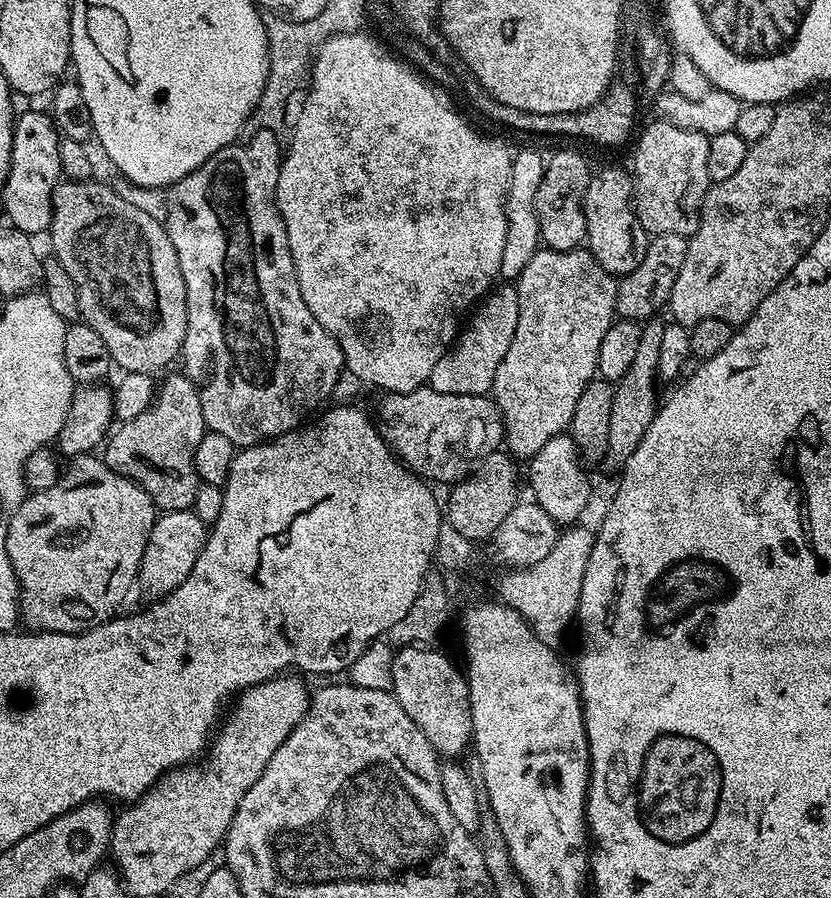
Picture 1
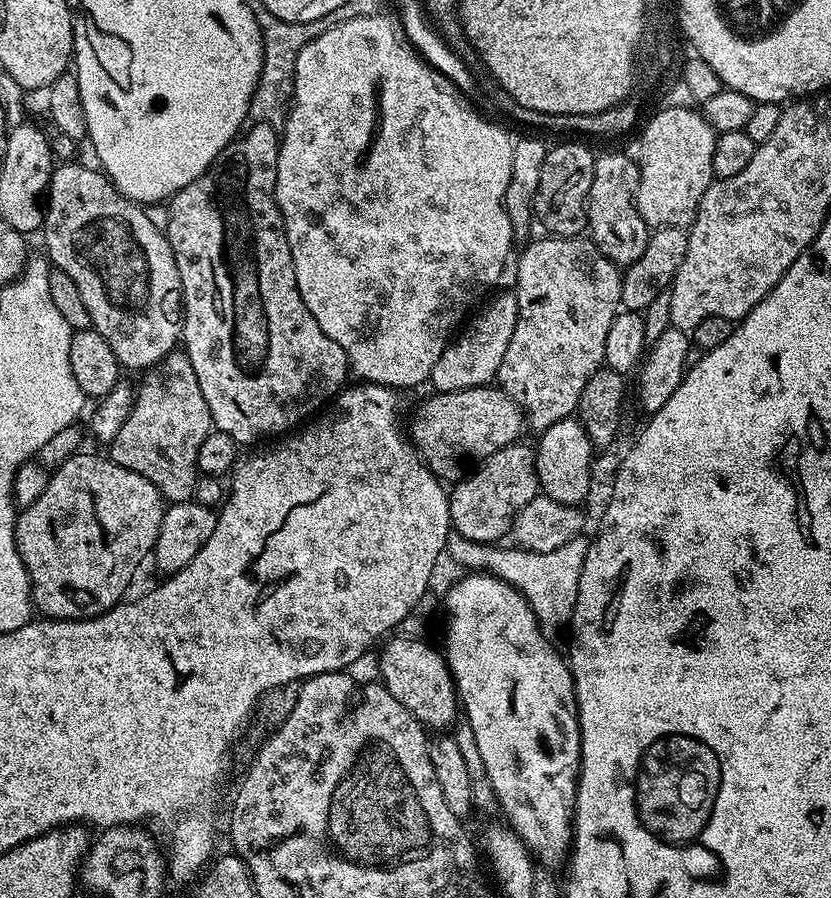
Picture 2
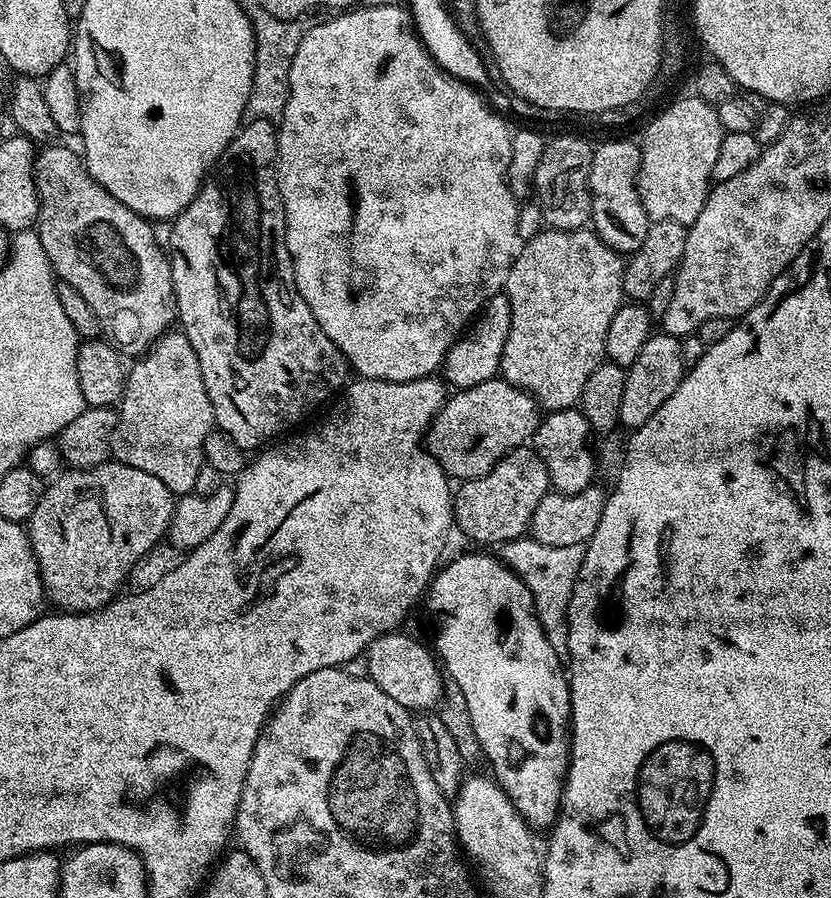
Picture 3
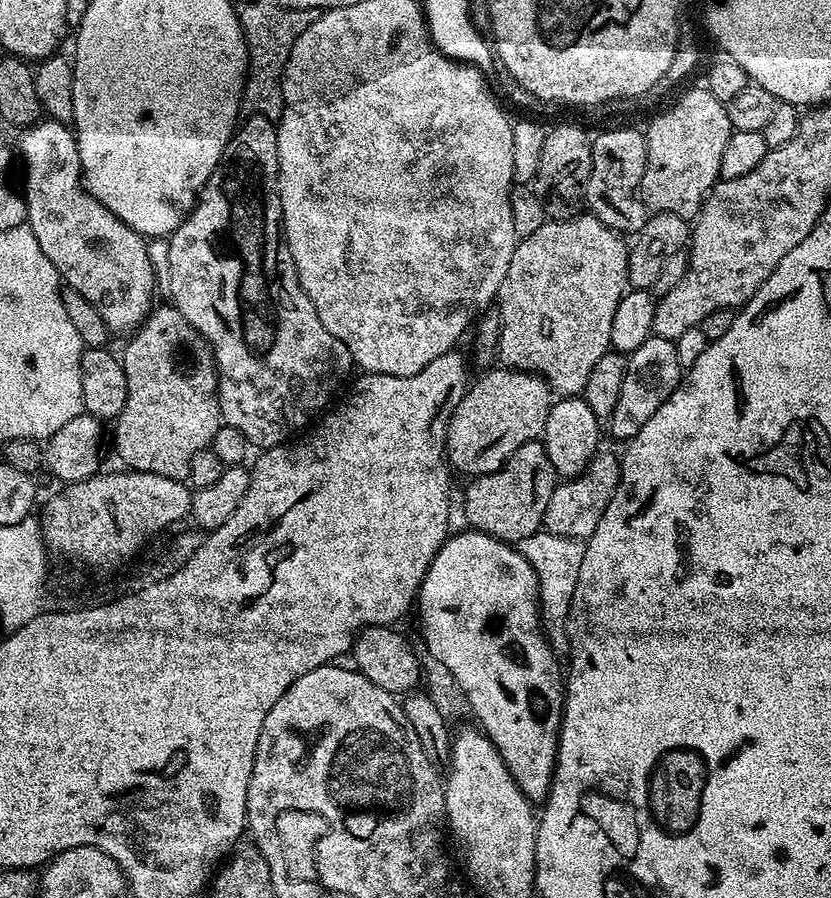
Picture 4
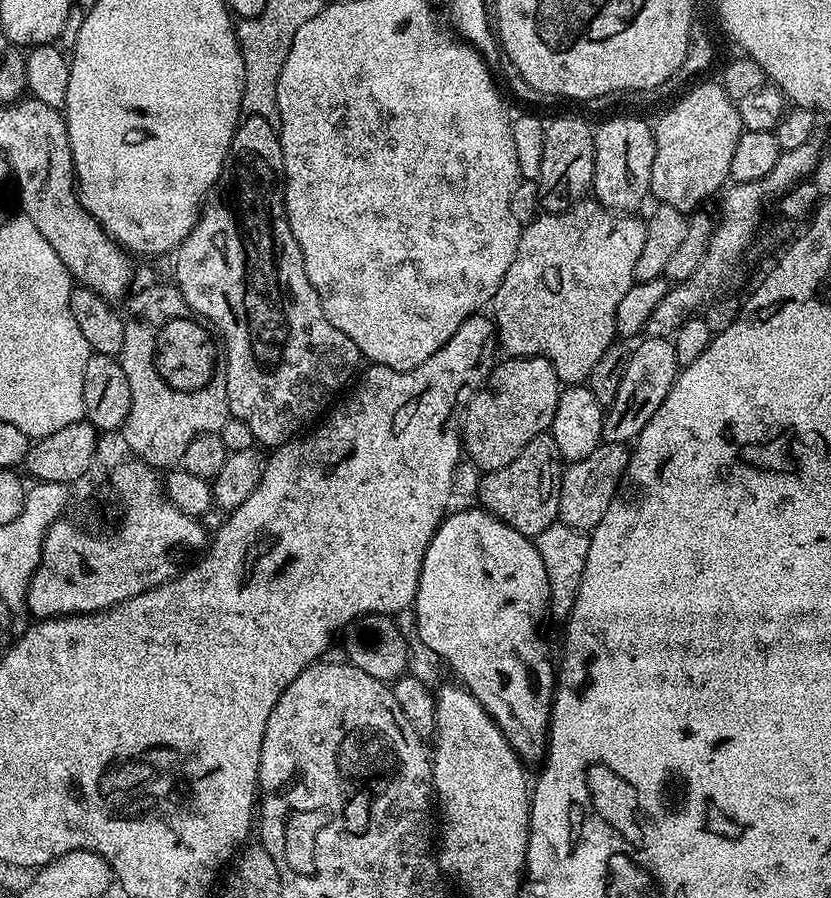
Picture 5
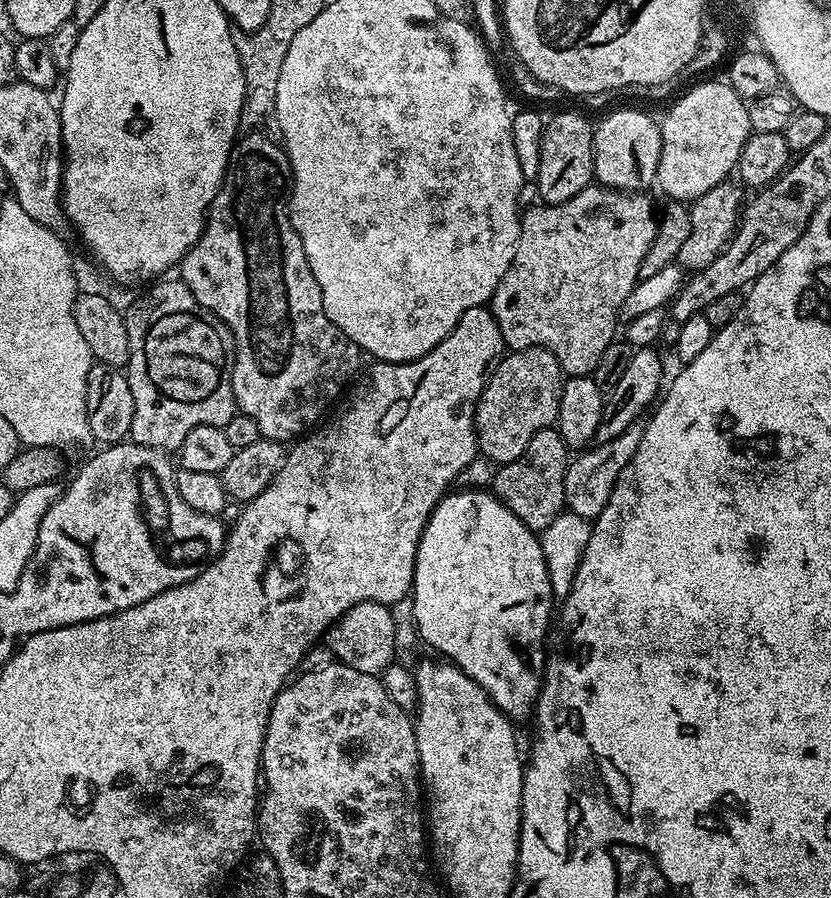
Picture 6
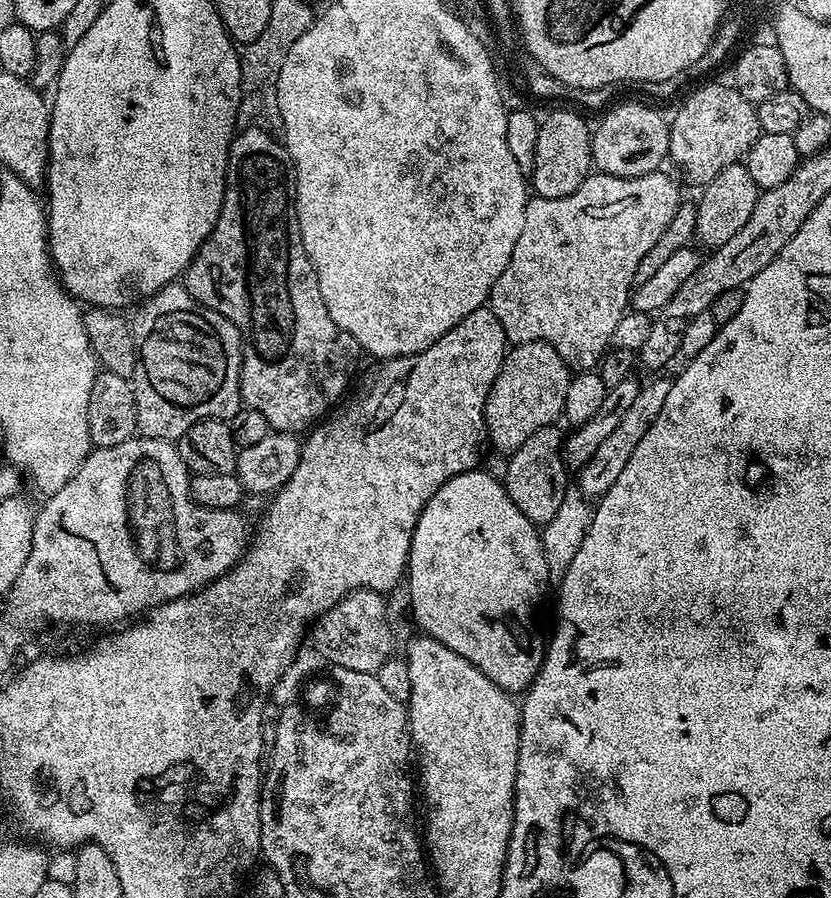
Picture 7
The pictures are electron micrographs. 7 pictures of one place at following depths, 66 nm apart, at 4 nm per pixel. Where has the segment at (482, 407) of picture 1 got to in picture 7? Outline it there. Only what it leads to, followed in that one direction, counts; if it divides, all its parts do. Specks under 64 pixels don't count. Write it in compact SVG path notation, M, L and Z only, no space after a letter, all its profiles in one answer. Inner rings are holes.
M541 340L509 347L504 353L498 378L486 398L486 430L488 444L495 451L505 454L517 452L538 430L553 427L564 415L566 390L570 390L573 373L568 363L550 346Z

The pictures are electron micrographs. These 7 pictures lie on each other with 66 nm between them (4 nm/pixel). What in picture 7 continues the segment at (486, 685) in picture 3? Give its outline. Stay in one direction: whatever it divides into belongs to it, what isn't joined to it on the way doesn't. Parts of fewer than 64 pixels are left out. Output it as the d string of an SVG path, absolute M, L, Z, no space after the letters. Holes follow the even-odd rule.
M465 470L454 478L450 478L450 482L441 484L438 494L434 494L434 498L430 498L430 502L426 502L422 514L416 518L412 547L408 549L406 584L408 580L408 596L412 599L412 616L416 619L417 626L420 627L417 629L423 635L432 636L438 642L442 642L442 646L454 650L454 654L462 654L462 658L466 658L474 666L478 666L478 670L482 670L482 674L486 674L486 678L490 678L490 682L494 682L503 692L509 694L527 692L532 687L532 680L544 665L546 636L545 633L544 636L540 633L539 616L540 607L544 604L544 595L547 594L548 587L550 587L550 581L540 534L541 529L533 524L530 518L526 518L526 514L522 514L522 510L518 510L518 506L514 504L499 479L492 477L485 470Z

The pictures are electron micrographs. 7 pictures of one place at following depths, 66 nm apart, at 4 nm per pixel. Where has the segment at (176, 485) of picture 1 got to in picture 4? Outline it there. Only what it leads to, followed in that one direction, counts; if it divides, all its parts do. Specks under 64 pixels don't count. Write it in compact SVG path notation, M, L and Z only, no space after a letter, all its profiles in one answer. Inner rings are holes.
M171 306L153 307L130 339L122 351L128 393L126 406L114 421L116 452L125 469L184 480L194 454L209 447L222 426L212 351Z

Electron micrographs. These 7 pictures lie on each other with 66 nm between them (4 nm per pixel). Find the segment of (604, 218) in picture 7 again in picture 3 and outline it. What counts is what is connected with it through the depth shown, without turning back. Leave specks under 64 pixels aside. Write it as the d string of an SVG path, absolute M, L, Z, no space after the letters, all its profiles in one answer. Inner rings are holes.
M548 228L543 230L537 236L532 236L528 241L523 241L522 247L517 251L515 260L512 261L508 277L503 286L503 291L510 302L510 334L506 338L506 346L502 350L502 362L500 363L499 375L506 382L513 384L515 388L522 388L534 397L541 409L548 412L557 412L563 408L571 408L579 401L582 394L582 386L586 386L586 378L594 374L594 370L605 359L604 347L606 346L606 330L610 330L610 321L614 314L620 309L624 295L624 266L625 261L621 253L615 252L610 246L606 246L596 235L595 231L588 228L579 228L578 230L558 230L557 228Z

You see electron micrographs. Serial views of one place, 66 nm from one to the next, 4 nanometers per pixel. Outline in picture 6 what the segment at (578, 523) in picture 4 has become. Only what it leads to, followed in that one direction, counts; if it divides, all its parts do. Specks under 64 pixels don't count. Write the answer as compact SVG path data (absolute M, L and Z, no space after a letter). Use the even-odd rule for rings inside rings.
M631 424L618 438L610 438L610 442L596 444L581 451L580 456L571 461L564 475L564 502L567 511L578 514L582 518L595 521L602 514L622 470L634 458L634 450L638 450L638 442L642 442L644 424Z

